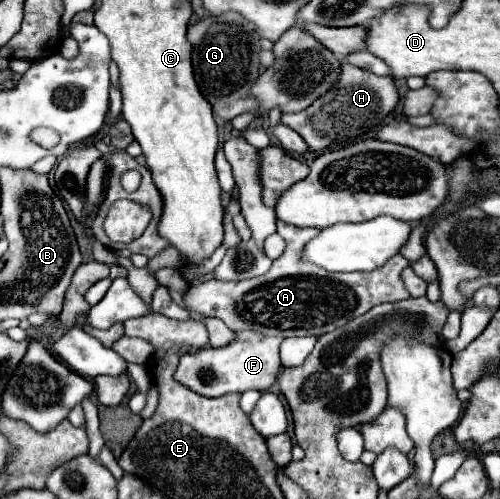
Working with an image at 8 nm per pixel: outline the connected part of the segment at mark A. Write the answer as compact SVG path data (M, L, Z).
M277 222L277 232L285 238L287 250L277 258L265 276L239 280L239 282L219 282L209 280L183 294L189 308L221 318L231 330L255 330L265 336L321 336L327 334L349 320L365 314L377 304L405 300L409 292L401 280L403 268L409 262L397 254L385 266L371 272L327 272L315 264L301 260L301 248L319 234L319 228L299 228L287 222Z

